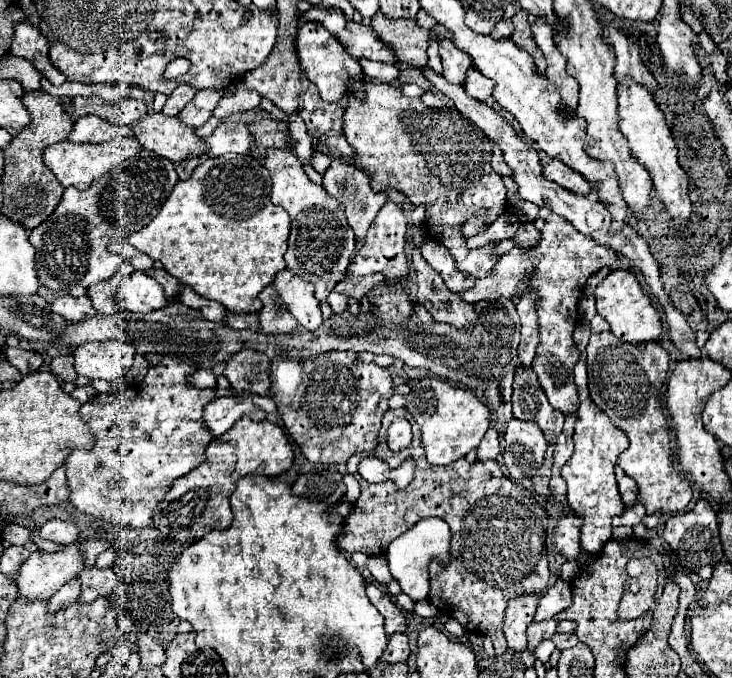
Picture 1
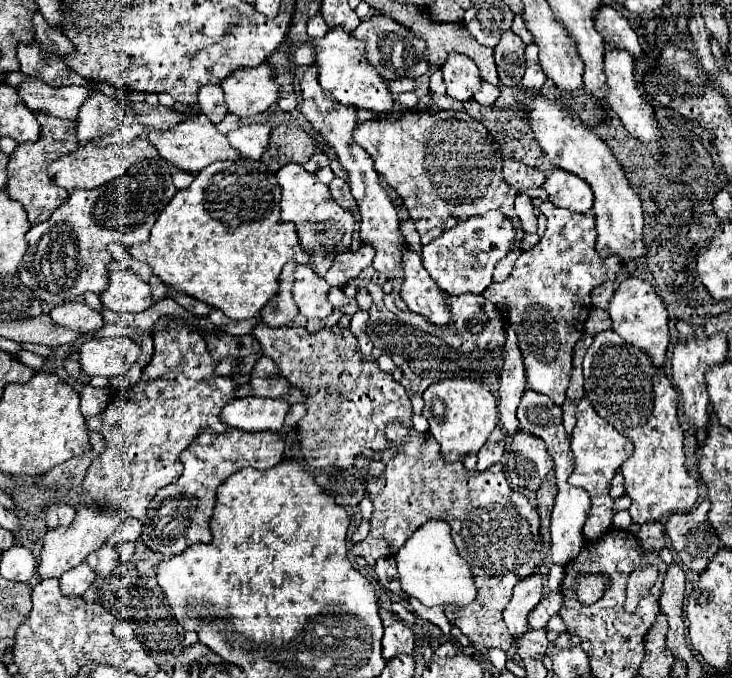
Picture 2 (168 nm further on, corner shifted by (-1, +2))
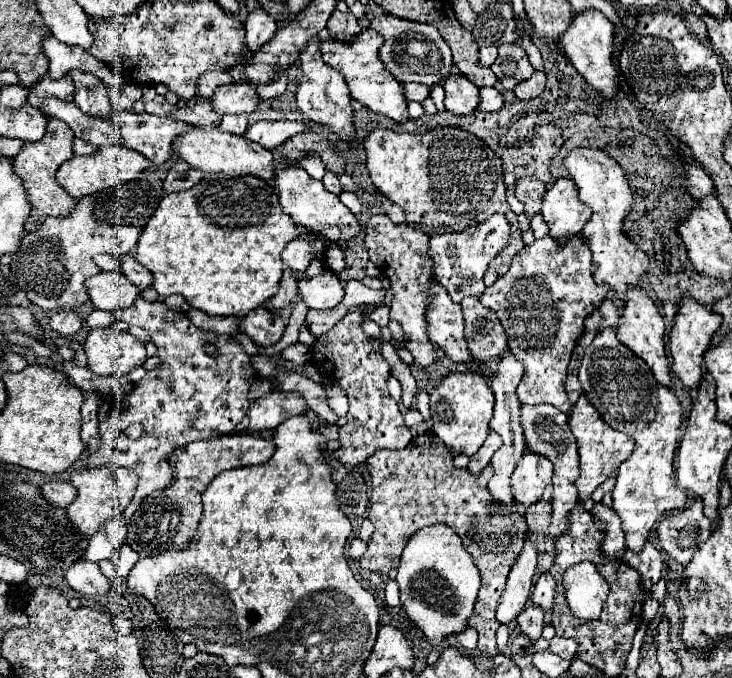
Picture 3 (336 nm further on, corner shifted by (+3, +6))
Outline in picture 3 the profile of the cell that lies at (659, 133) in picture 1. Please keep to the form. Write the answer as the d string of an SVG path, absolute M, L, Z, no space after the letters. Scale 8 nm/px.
M582 11L572 17L568 29L558 37L558 43L576 71L590 83L596 91L602 91L604 97L610 97L618 89L616 69L612 65L612 39L614 25L600 11Z

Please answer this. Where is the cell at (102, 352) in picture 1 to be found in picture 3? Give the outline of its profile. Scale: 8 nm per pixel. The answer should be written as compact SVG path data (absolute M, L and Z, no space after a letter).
M114 327L92 329L86 337L84 351L88 369L98 375L128 375L148 359L144 343Z

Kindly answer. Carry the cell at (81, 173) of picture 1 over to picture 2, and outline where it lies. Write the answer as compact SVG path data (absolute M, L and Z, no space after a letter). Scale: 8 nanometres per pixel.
M136 139L130 143L114 143L114 145L104 145L104 147L94 145L94 143L86 143L86 145L80 145L76 151L52 161L48 165L48 175L56 185L64 187L66 191L94 189L94 187L100 187L100 185L108 183L110 179L116 179L118 175L122 175L132 163L136 163L140 159L156 157L156 155L158 155L156 147L150 145L146 139Z

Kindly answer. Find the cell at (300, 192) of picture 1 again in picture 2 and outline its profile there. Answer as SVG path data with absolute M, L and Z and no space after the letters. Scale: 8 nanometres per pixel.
M286 163L276 171L276 179L282 187L282 199L280 199L282 219L294 221L300 247L310 255L308 267L316 275L324 277L326 269L332 267L336 255L346 253L350 249L356 219L352 213L338 207L338 203L334 203L334 199L330 197L328 185L320 183L320 179L314 173L308 173L300 163Z

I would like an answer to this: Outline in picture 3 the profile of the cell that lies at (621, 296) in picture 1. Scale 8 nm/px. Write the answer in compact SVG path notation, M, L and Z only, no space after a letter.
M634 287L634 291L630 291L626 305L622 309L622 323L618 325L618 339L630 349L634 351L640 359L646 361L646 365L650 367L650 371L654 373L656 381L662 383L664 387L672 387L672 375L670 375L670 365L668 365L668 357L666 357L666 345L664 345L664 319L658 313L658 307L654 305L654 301L646 295L646 291L642 287Z

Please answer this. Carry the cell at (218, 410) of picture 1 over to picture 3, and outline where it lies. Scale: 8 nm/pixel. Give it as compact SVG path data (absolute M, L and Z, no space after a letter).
M270 391L262 399L250 403L248 417L250 417L250 431L258 433L260 429L274 429L282 421L308 411L306 399L298 393L284 393L284 391Z

